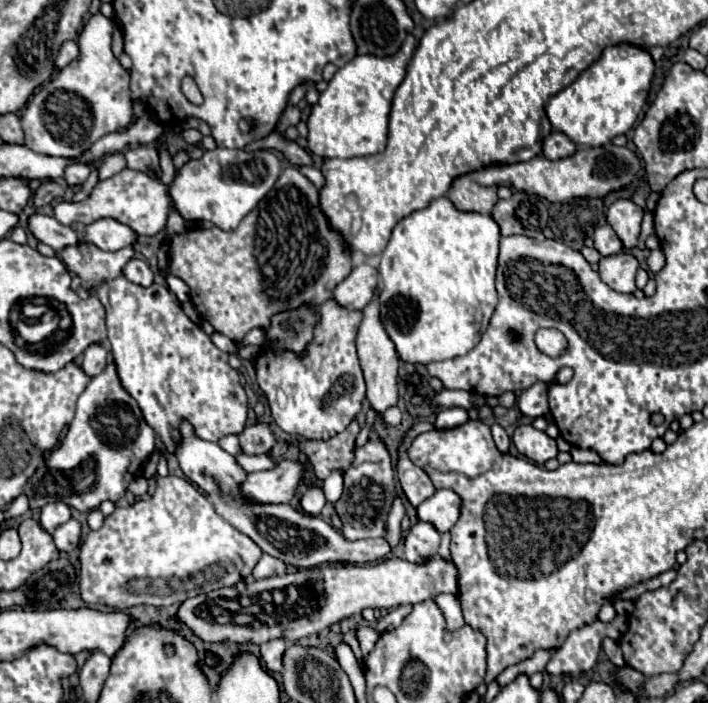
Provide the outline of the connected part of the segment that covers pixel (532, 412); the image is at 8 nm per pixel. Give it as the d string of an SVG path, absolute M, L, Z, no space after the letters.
M536 383L518 397L518 407L528 417L540 417L548 413L548 385Z

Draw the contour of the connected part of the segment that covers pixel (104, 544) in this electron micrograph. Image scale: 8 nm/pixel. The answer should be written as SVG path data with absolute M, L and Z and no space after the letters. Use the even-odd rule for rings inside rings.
M158 477L158 487L154 491L152 497L148 499L140 499L136 501L136 505L132 507L118 507L110 517L106 517L102 529L98 531L90 531L88 535L84 535L84 541L80 545L80 593L82 593L82 599L90 605L108 605L112 609L128 609L132 605L172 605L172 603L182 603L194 595L200 595L206 593L206 591L212 591L212 589L220 589L220 587L232 587L236 585L240 579L248 577L254 569L254 565L258 563L262 555L262 549L248 537L248 535L242 535L238 529L234 529L230 523L226 523L212 507L212 503L194 489L194 485L186 479L180 479L180 477ZM158 579L164 579L164 581L174 581L176 585L158 585Z

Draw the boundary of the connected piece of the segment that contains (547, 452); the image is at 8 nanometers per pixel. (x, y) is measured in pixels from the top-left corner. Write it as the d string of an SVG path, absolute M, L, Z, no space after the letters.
M520 425L520 427L516 427L516 431L512 435L512 441L514 441L516 449L524 457L528 457L530 461L534 461L538 465L542 465L548 459L552 459L552 457L558 455L556 441L550 439L544 431L534 429L532 425Z

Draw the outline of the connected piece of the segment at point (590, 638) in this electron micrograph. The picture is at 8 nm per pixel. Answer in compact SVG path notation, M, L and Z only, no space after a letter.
M616 617L612 623L594 621L578 631L572 631L566 643L552 655L546 671L550 675L580 675L590 671L600 655L602 641L606 637L620 639L628 631L628 623Z

